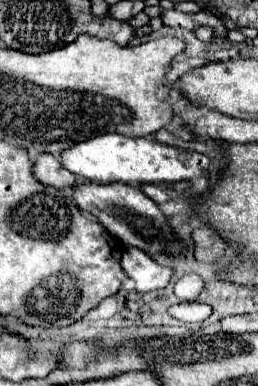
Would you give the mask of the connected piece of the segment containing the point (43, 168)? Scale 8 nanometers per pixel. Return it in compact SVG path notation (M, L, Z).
M40 155L36 159L36 165L34 165L34 175L46 183L46 185L54 185L58 189L70 189L76 187L78 179L76 175L72 175L68 169L62 167L62 163L54 157L54 155Z

